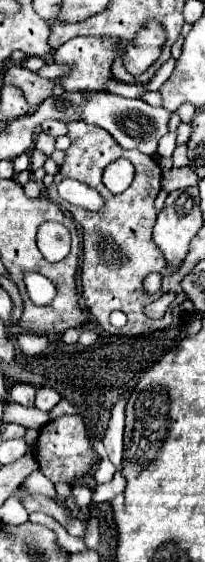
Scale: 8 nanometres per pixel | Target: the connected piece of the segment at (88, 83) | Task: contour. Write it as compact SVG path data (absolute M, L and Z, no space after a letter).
M76 37L66 41L56 49L54 61L70 67L70 73L60 77L60 83L66 91L98 91L104 87L106 79L112 79L110 65L114 61L114 49L120 47L120 41L110 41L110 37Z

